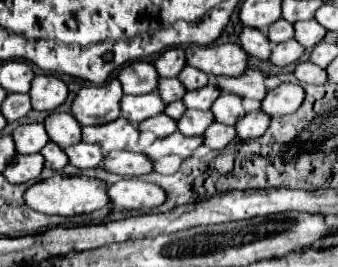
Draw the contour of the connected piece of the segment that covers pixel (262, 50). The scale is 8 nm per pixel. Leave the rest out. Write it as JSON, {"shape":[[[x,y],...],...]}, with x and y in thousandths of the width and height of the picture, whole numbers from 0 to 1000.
{"shape":[[[716,105],[704,157],[740,210],[757,210],[769,225],[793,225],[805,202],[805,157],[763,105]]]}

